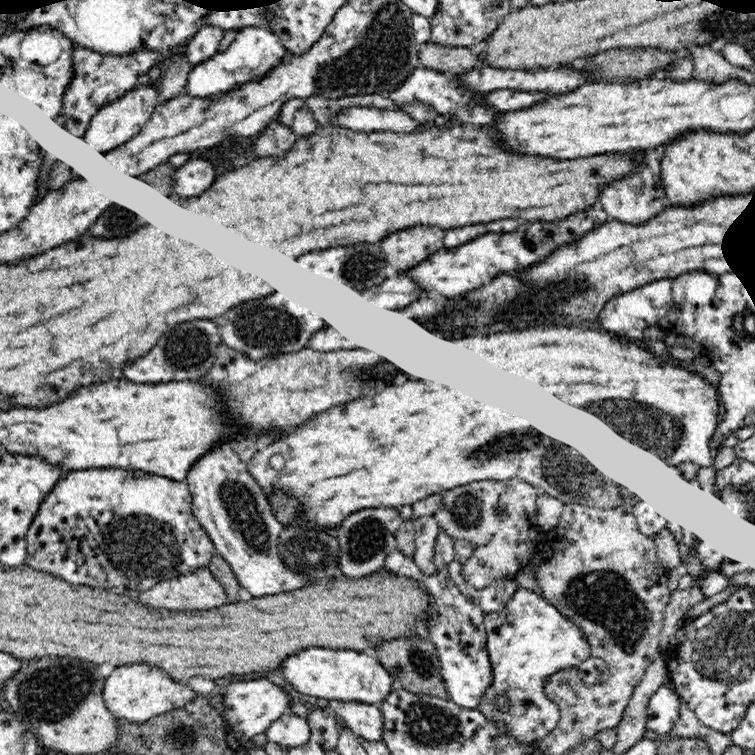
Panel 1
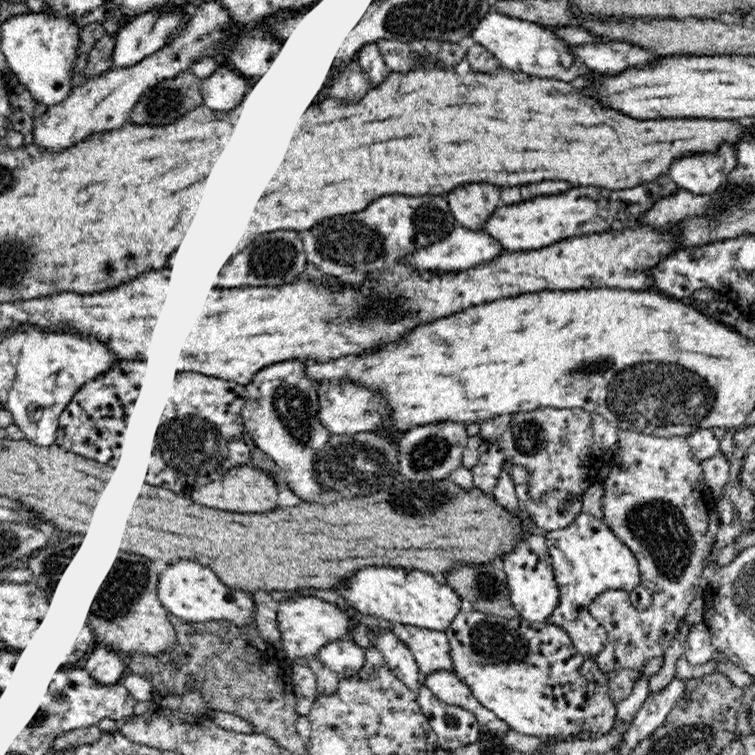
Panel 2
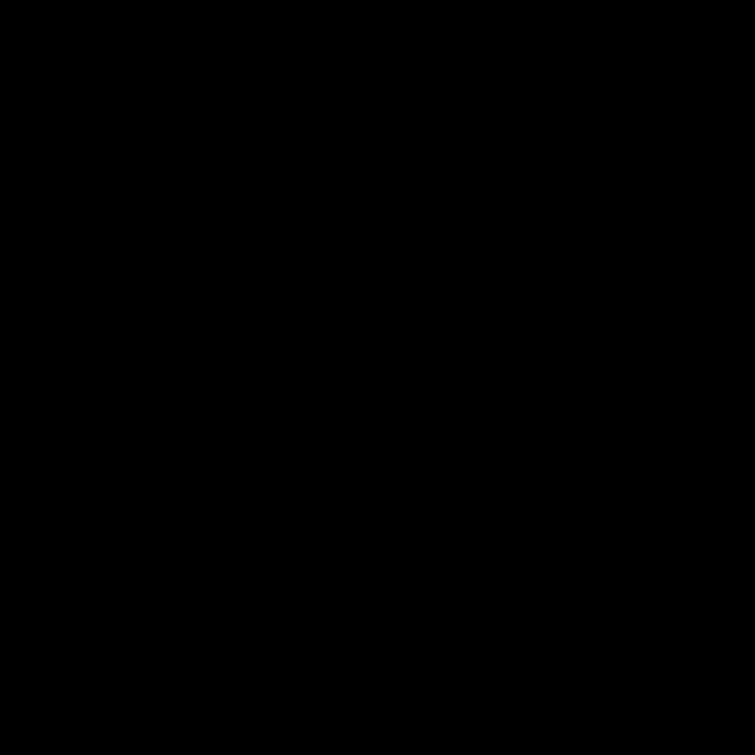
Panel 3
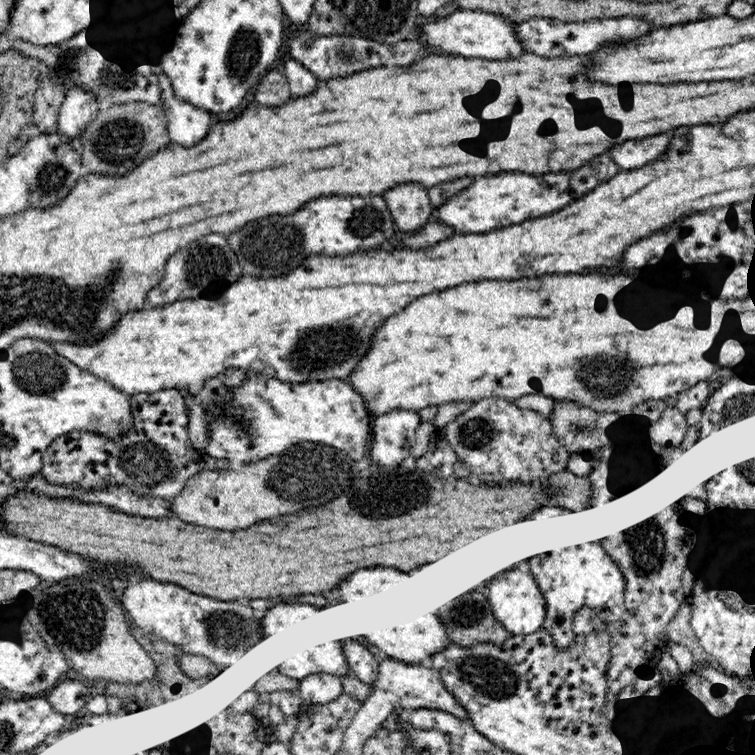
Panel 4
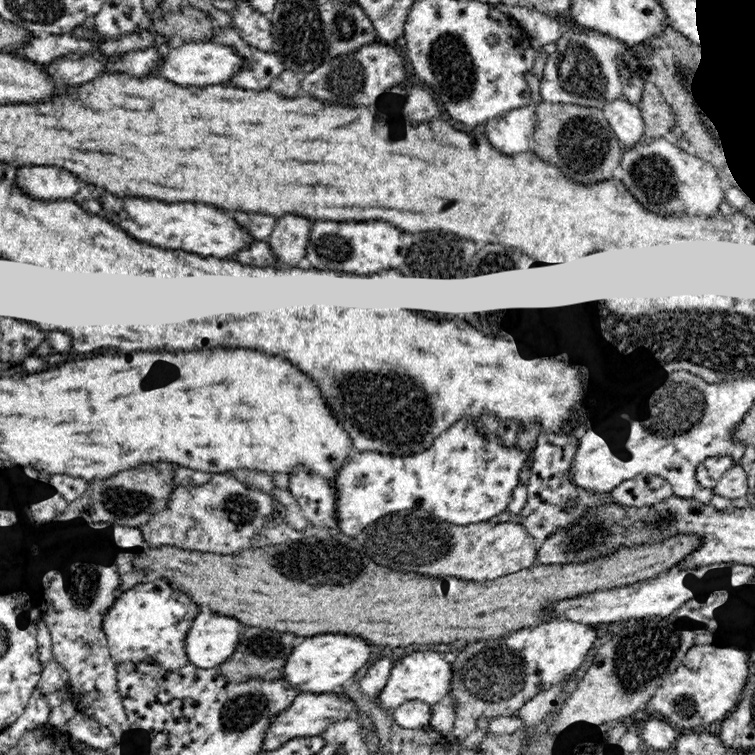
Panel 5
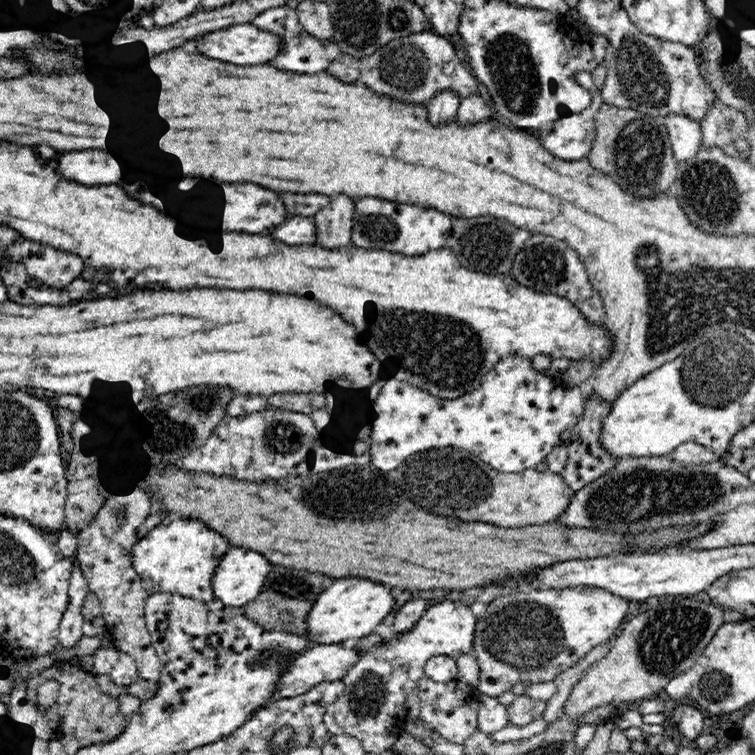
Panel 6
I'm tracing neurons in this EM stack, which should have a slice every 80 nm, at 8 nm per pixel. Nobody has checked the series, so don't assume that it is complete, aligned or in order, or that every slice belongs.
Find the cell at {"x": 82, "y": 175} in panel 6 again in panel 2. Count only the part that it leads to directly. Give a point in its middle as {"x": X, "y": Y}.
{"x": 703, "y": 174}

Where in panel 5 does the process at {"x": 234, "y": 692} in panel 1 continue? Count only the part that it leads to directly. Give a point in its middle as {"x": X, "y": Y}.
{"x": 423, "y": 676}

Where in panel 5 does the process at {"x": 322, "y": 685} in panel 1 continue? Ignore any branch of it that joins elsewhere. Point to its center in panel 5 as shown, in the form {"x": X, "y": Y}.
{"x": 325, "y": 662}

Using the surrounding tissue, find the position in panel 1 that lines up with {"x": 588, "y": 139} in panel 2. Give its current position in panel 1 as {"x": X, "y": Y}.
{"x": 525, "y": 179}

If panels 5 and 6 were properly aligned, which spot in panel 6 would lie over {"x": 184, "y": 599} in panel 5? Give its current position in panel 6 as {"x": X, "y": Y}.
{"x": 220, "y": 534}

